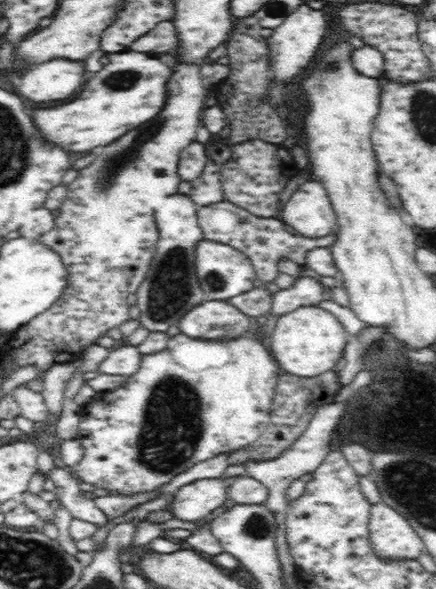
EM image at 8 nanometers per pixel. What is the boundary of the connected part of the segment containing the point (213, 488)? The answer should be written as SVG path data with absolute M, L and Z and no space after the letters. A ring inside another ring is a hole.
M200 479L192 484L179 488L170 503L168 510L171 516L184 522L200 522L222 506L227 497L227 486L230 479Z

